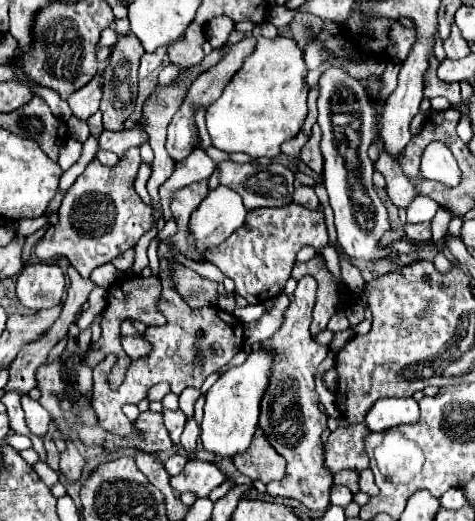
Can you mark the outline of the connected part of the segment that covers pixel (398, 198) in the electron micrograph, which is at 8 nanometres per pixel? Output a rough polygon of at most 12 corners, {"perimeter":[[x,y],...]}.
{"perimeter":[[389,154],[375,168],[385,176],[389,200],[407,210],[419,196],[417,186]]}

